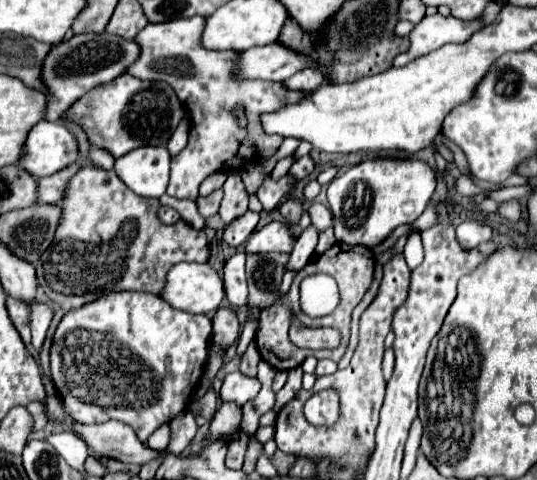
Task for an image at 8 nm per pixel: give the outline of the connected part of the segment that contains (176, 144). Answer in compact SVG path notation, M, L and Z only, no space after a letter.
M183 119L167 143L167 151L171 155L177 155L187 145L187 133L189 133L189 121Z

